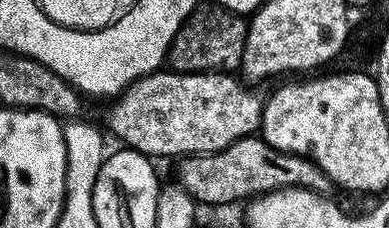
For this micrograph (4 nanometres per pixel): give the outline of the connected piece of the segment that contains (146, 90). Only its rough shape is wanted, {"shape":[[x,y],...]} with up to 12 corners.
{"shape":[[231,73],[135,79],[106,130],[148,157],[212,155],[260,130]]}

